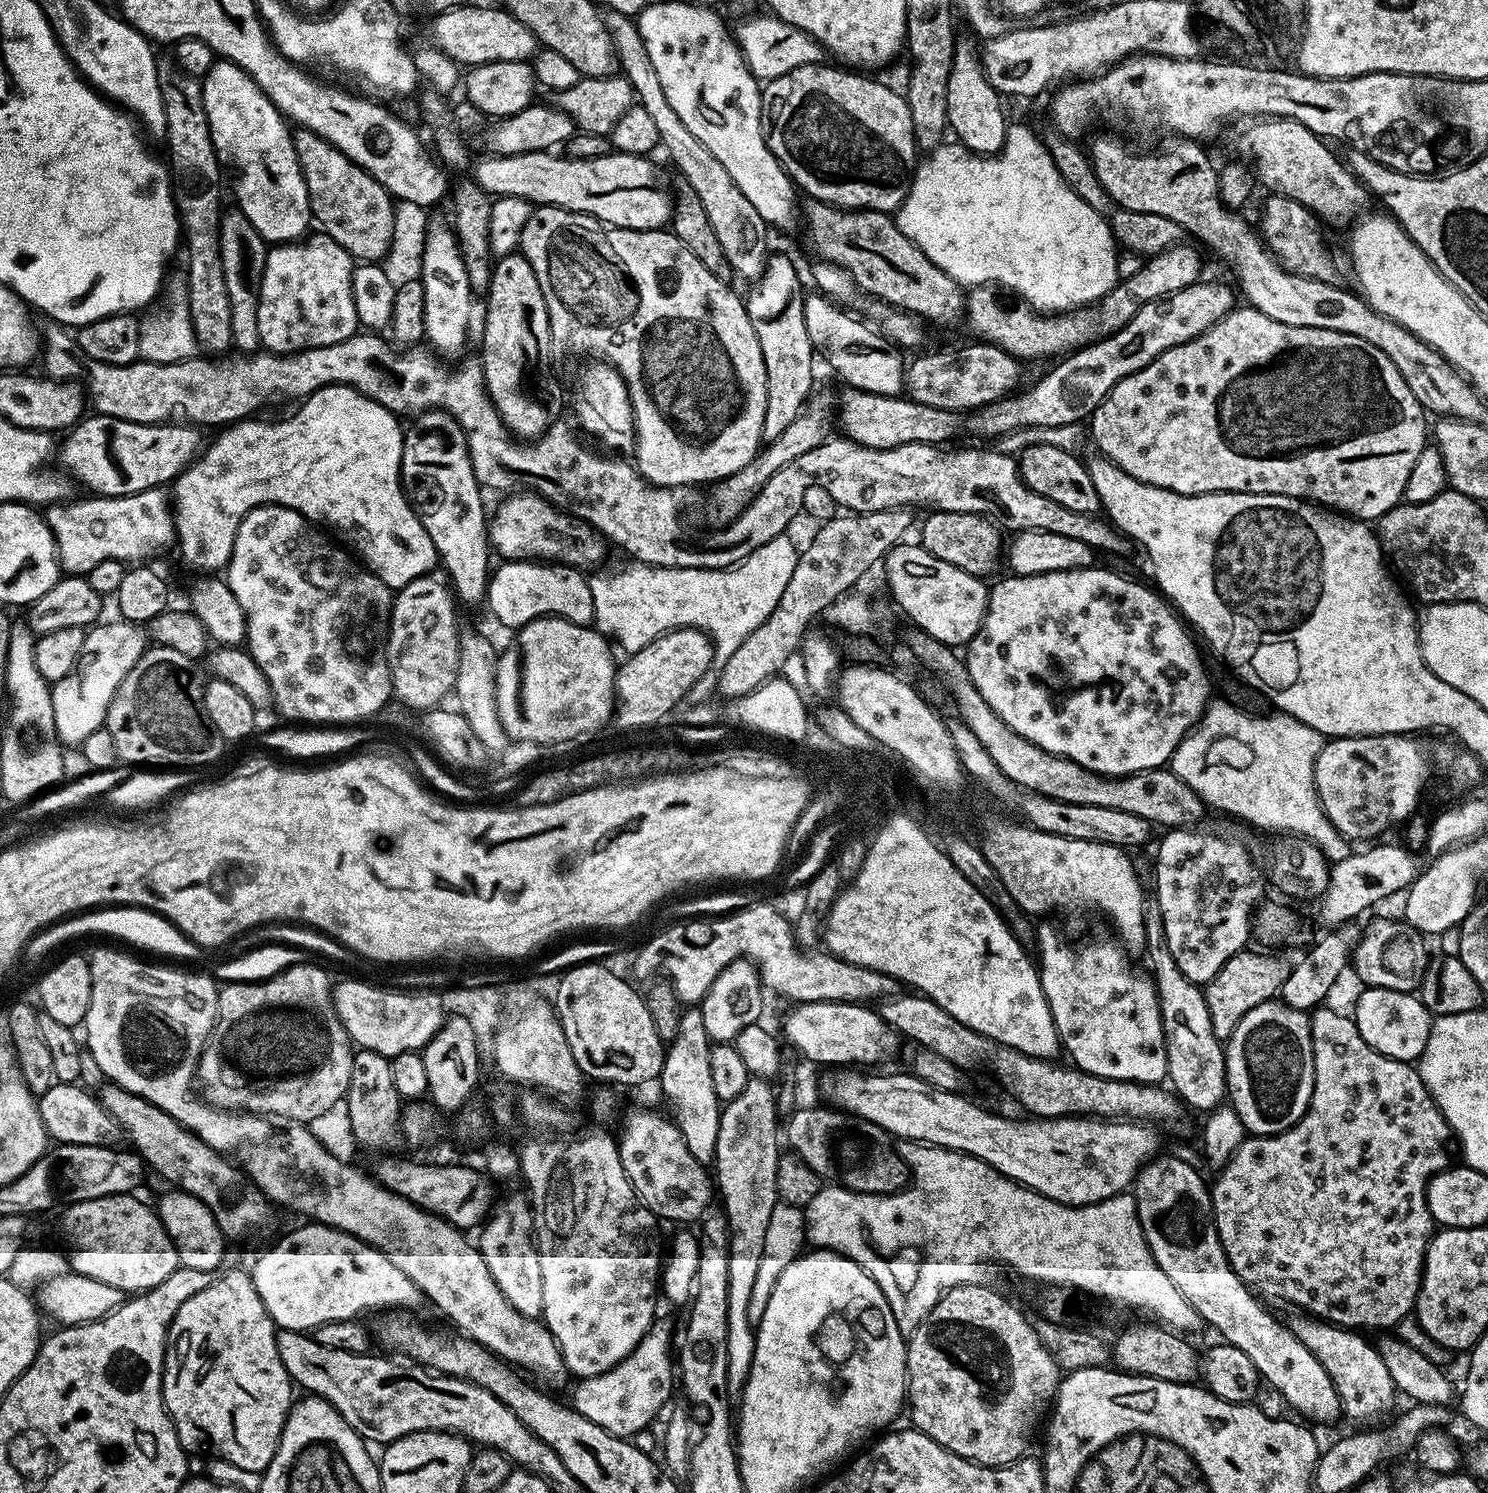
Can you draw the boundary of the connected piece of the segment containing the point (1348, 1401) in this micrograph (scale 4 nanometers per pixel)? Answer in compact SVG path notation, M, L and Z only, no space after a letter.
M1292 1314L1286 1323L1290 1331L1322 1362L1322 1370L1330 1374L1330 1382L1334 1382L1334 1390L1340 1399L1340 1410L1345 1417L1357 1420L1357 1425L1368 1426L1371 1420L1380 1422L1391 1410L1398 1399L1398 1391L1394 1379L1386 1370L1386 1362L1381 1358L1375 1343L1370 1339L1363 1340L1359 1331L1341 1328L1339 1324L1329 1324L1326 1320L1318 1320L1307 1314Z

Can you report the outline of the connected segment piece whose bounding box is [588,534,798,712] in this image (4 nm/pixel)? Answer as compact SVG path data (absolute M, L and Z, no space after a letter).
M785 534L770 538L766 546L758 546L754 554L734 568L659 568L628 562L613 576L593 575L588 585L594 598L594 627L604 637L620 643L628 654L650 646L675 628L699 628L705 632L712 640L715 666L708 668L674 706L675 711L688 712L715 697L720 669L778 606L798 555L798 545L790 537Z

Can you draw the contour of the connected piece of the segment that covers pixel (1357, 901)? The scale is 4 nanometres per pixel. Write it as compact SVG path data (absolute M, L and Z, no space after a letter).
M1376 842L1368 848L1365 852L1353 851L1346 858L1335 861L1331 865L1328 874L1328 885L1324 891L1323 896L1319 897L1318 904L1320 904L1320 916L1328 923L1328 926L1339 926L1355 921L1356 916L1363 914L1367 908L1375 906L1379 900L1388 900L1391 896L1396 896L1409 889L1415 882L1416 877L1420 875L1421 865L1416 865L1416 860L1411 851L1403 843L1400 844L1380 844L1384 842Z

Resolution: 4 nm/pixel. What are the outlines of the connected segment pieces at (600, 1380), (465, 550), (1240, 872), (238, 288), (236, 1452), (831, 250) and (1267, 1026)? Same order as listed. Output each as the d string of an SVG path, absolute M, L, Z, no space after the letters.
M663 1318L657 1319L649 1328L648 1333L634 1346L634 1350L622 1362L616 1364L610 1370L606 1370L601 1376L586 1376L575 1381L572 1388L572 1400L570 1407L582 1418L590 1418L594 1426L602 1426L615 1436L636 1438L636 1435L659 1414L668 1400L668 1383L674 1380L674 1336L672 1340L672 1328Z
M443 410L422 412L415 417L416 429L405 431L400 463L400 483L408 497L408 503L416 511L430 542L434 542L439 563L448 571L447 581L455 599L468 608L476 608L485 603L488 595L488 552L490 553L490 516L484 513L484 500L480 497L482 487L477 482L471 466L466 434L451 413Z
M1185 826L1182 828L1173 828L1163 833L1164 837L1160 840L1160 849L1156 852L1156 890L1154 896L1158 900L1158 906L1161 907L1162 922L1165 926L1166 942L1169 943L1170 954L1173 956L1174 962L1178 966L1178 970L1182 972L1186 979L1192 984L1203 986L1209 984L1214 978L1214 974L1218 974L1218 970L1222 970L1222 966L1234 954L1245 951L1244 944L1250 940L1250 933L1254 928L1254 913L1258 905L1265 899L1264 896L1264 880L1266 884L1266 876L1260 873L1260 868L1256 865L1256 860L1252 857L1252 852L1239 840L1240 832L1236 828L1220 828L1217 832L1211 832L1205 826Z
M239 210L225 211L220 217L220 261L226 278L226 294L230 294L230 328L235 351L251 354L261 347L258 334L258 306L262 274L266 270L269 245L254 230L250 218Z
M236 1268L225 1276L217 1275L212 1284L206 1286L206 1290L194 1294L194 1298L189 1298L187 1302L182 1302L182 1306L178 1306L178 1314L174 1314L172 1324L168 1327L168 1345L164 1355L164 1405L172 1425L176 1427L176 1433L185 1453L193 1454L192 1452L198 1451L199 1448L209 1448L210 1451L217 1452L222 1459L229 1460L234 1467L241 1468L244 1472L263 1474L268 1469L276 1453L288 1412L294 1403L294 1395L292 1396L294 1385L288 1376L286 1366L282 1366L282 1358L276 1345L277 1331L276 1324L270 1318L266 1306L262 1306L262 1298L258 1298L258 1290L254 1286L251 1275L245 1269L243 1272L242 1269Z
M809 199L808 205L803 205L802 220L808 223L808 240L816 247L816 252L821 261L829 264L837 264L839 268L845 268L852 275L857 289L861 293L869 292L872 296L877 296L880 300L885 300L888 306L893 309L909 313L917 318L923 318L925 321L933 320L936 324L952 324L955 320L963 321L966 316L966 292L965 289L954 278L950 278L950 274L946 274L942 270L938 270L938 266L934 266L934 262L930 262L930 258L926 258L926 254L922 254L922 250L918 250L918 246L914 242L910 242L910 238L906 238L906 234L902 234L902 230L898 230L895 219L887 212L869 212L867 210L849 210L847 208L835 208L832 204L824 204L820 200Z
M1279 998L1254 1006L1254 1010L1244 1015L1228 1037L1224 1056L1226 1096L1248 1134L1276 1136L1279 1132L1290 1130L1306 1114L1314 1090L1312 1026L1308 1012L1299 1012Z

